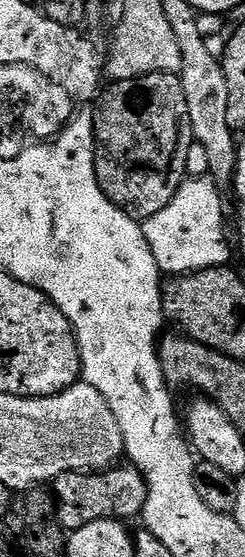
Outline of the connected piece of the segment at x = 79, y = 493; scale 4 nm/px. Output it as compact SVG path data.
M114 466L94 472L64 472L52 481L51 491L57 502L57 517L62 529L77 532L96 520L129 522L132 516L140 517L144 513L149 485L139 469L121 467Z

